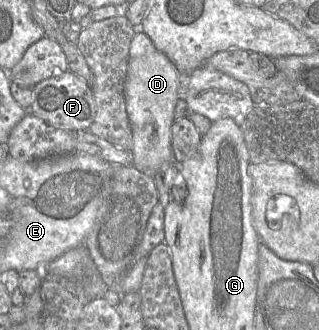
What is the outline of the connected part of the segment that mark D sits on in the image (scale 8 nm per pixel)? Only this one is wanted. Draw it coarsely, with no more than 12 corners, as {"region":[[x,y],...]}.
{"region":[[136,29],[124,87],[133,166],[174,160],[180,74]]}

